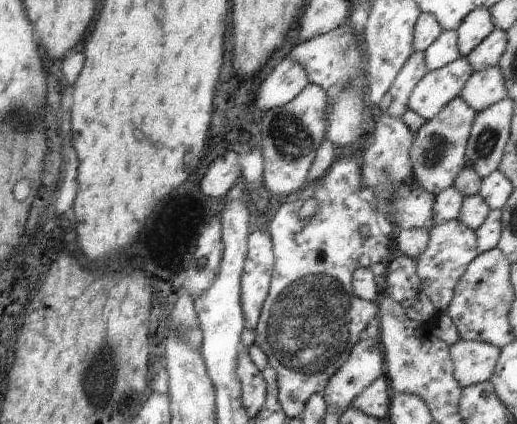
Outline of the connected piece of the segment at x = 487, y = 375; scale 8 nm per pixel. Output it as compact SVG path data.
M460 339L449 346L449 352L454 379L465 388L491 379L501 350L486 341Z

